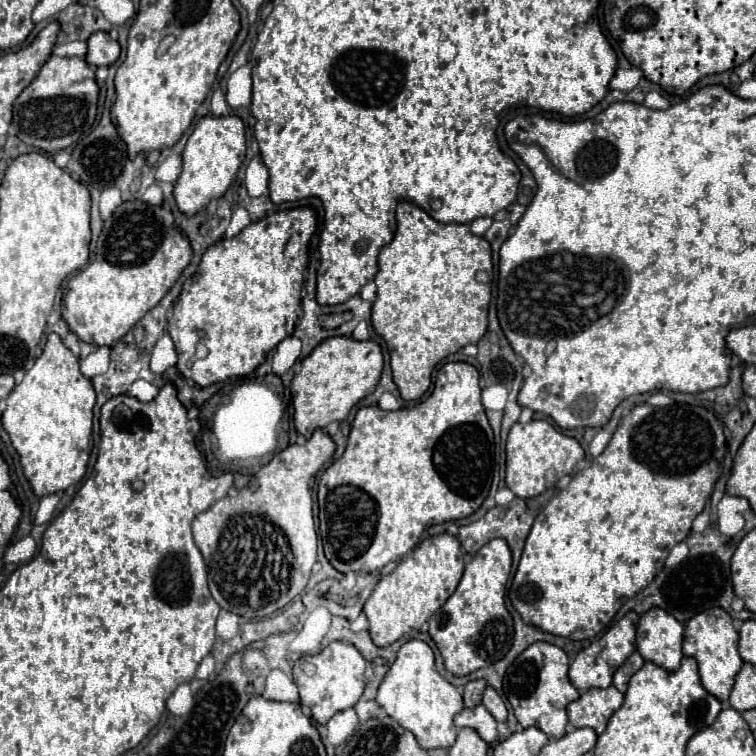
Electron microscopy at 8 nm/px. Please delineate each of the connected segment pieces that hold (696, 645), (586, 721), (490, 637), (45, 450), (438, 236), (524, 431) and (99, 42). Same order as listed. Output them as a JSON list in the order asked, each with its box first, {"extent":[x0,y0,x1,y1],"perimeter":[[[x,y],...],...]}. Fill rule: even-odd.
[{"extent":[682,609,742,701],"perimeter":[[[712,609],[698,613],[688,621],[686,631],[684,631],[684,645],[682,653],[686,657],[696,659],[698,669],[700,669],[700,681],[708,693],[712,693],[720,701],[728,701],[734,679],[742,669],[742,657],[738,655],[738,631],[732,625],[732,617],[724,609]]]},{"extent":[568,687,624,735],"perimeter":[[[614,687],[606,689],[588,689],[580,695],[578,701],[568,705],[568,717],[574,727],[590,727],[598,735],[604,733],[608,719],[616,709],[620,709],[624,695]]]},{"extent":[428,539,512,675],"perimeter":[[[492,539],[472,561],[464,567],[462,581],[452,597],[428,621],[430,637],[442,653],[444,667],[456,675],[470,675],[472,671],[492,665],[508,653],[512,645],[512,617],[506,611],[504,595],[510,575],[512,553],[504,539]]]},{"extent":[2,333,96,497],"perimeter":[[[56,333],[48,335],[46,347],[32,369],[26,371],[26,377],[20,385],[12,389],[6,399],[6,411],[2,413],[2,425],[10,435],[12,447],[20,455],[20,463],[24,467],[24,475],[32,485],[36,497],[44,497],[50,493],[58,493],[78,483],[90,459],[90,435],[92,435],[92,409],[94,409],[96,393],[92,389],[90,379],[80,373],[78,359],[72,355],[68,347],[64,347],[62,339]]]},{"extent":[372,201,492,401],"perimeter":[[[406,201],[396,209],[398,229],[390,245],[378,255],[378,273],[374,283],[378,287],[372,305],[372,327],[386,341],[390,351],[390,367],[394,383],[404,401],[420,399],[430,387],[430,373],[438,361],[456,353],[468,343],[478,343],[488,327],[492,255],[484,237],[470,233],[470,225],[444,225],[426,215],[420,207]]]},{"extent":[506,419,584,497],"perimeter":[[[536,419],[526,425],[516,423],[510,429],[506,441],[506,485],[516,497],[536,497],[554,487],[564,475],[570,475],[582,459],[584,449],[580,447],[580,443],[556,431],[548,421]]]},{"extent":[86,31,120,67],"perimeter":[[[100,31],[88,39],[88,53],[86,53],[88,65],[110,67],[118,57],[120,57],[120,45],[118,45],[118,41],[110,39],[108,33]]]}]

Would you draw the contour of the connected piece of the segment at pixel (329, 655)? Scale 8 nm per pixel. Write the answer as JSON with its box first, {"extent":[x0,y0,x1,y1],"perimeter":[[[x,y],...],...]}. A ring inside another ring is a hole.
{"extent":[294,641,366,725],"perimeter":[[[334,641],[318,655],[304,655],[294,663],[294,681],[300,691],[300,703],[310,707],[316,723],[326,725],[332,715],[356,705],[364,691],[366,661],[352,643]]]}

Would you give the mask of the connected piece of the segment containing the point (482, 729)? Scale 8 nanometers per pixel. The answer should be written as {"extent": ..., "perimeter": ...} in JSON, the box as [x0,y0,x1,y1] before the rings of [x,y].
{"extent":[454,705,498,743],"perimeter":[[[478,705],[476,709],[464,709],[454,717],[454,725],[474,729],[486,743],[494,743],[498,739],[496,719],[484,709],[484,705]]]}

